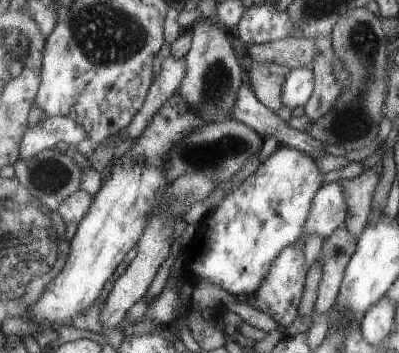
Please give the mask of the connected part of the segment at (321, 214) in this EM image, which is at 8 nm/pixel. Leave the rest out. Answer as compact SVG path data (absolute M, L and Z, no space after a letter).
M338 180L324 184L312 203L311 214L308 215L307 226L300 241L306 241L310 235L321 235L323 238L332 235L338 227L344 226L348 217L348 205L344 200L342 187Z

